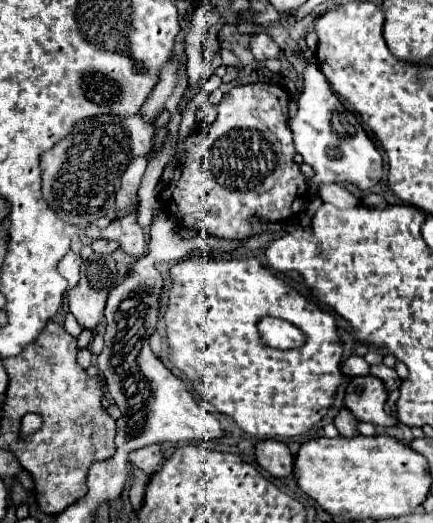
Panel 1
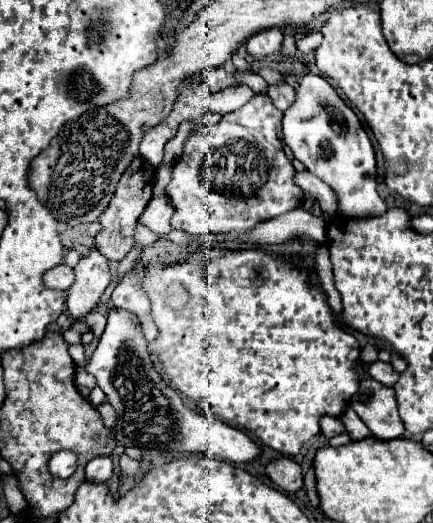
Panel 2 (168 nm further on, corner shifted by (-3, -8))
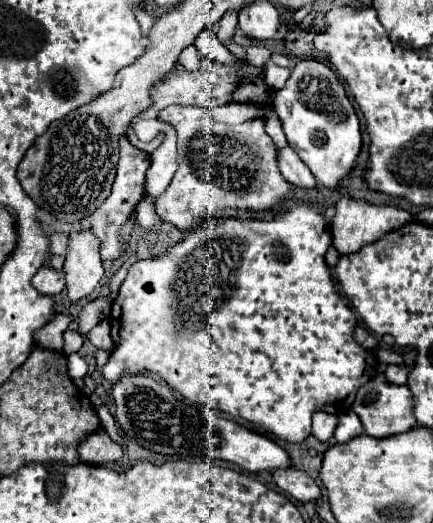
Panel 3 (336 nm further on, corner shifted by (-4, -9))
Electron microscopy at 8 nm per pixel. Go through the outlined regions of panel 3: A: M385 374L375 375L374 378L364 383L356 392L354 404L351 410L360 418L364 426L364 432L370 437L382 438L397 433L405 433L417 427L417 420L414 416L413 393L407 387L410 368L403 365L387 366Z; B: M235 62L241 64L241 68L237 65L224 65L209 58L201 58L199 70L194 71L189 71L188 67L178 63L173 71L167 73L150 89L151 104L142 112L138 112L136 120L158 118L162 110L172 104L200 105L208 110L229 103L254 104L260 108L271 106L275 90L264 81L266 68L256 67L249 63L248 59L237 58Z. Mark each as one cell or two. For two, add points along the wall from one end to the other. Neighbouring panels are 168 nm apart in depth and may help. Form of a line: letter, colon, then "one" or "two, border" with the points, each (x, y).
A: two, border (384, 375), (390, 382), (406, 385)
B: one

